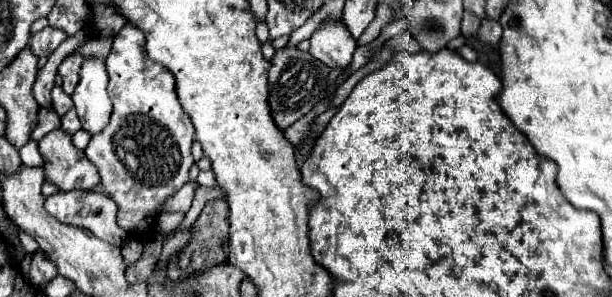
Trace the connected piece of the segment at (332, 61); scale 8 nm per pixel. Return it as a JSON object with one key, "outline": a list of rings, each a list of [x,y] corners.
{"outline":[[[331,20],[311,36],[309,54],[327,68],[339,68],[341,74],[345,74],[349,70],[355,48],[357,40],[351,36],[345,24],[341,20]]]}

